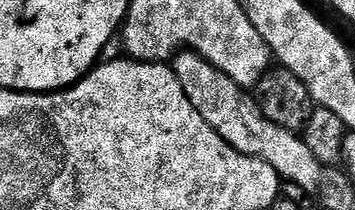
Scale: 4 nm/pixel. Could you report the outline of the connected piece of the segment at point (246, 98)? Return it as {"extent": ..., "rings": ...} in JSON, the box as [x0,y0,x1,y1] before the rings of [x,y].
{"extent":[170,49,325,192],"rings":[[[190,49],[180,51],[170,65],[178,76],[178,84],[182,84],[182,92],[186,92],[190,104],[198,108],[198,116],[202,116],[202,120],[206,120],[206,124],[210,124],[210,128],[226,140],[226,144],[246,156],[270,164],[270,168],[274,168],[274,172],[278,172],[287,185],[297,186],[306,192],[320,189],[325,167],[314,160],[314,152],[306,148],[303,137],[297,131],[278,128],[278,124],[266,120],[262,108],[245,87],[234,84],[230,76]]]}

